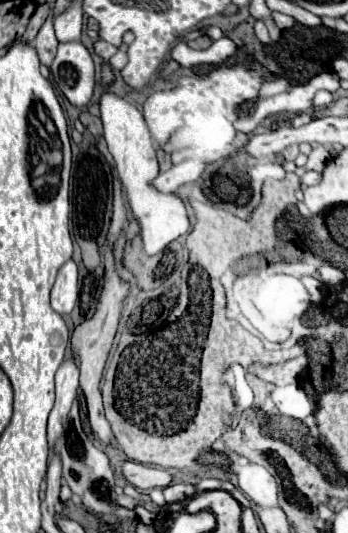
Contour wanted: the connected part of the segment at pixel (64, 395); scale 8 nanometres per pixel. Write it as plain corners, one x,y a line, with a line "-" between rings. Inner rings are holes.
73,357
63,361
63,365
59,367
59,371
55,375
55,383
57,383
57,399
55,399
55,407
53,407
51,415
49,415
49,429
47,429
49,445
53,445
55,439
61,435
63,421
67,419
69,409
71,409
73,401
77,399
79,367
77,367

